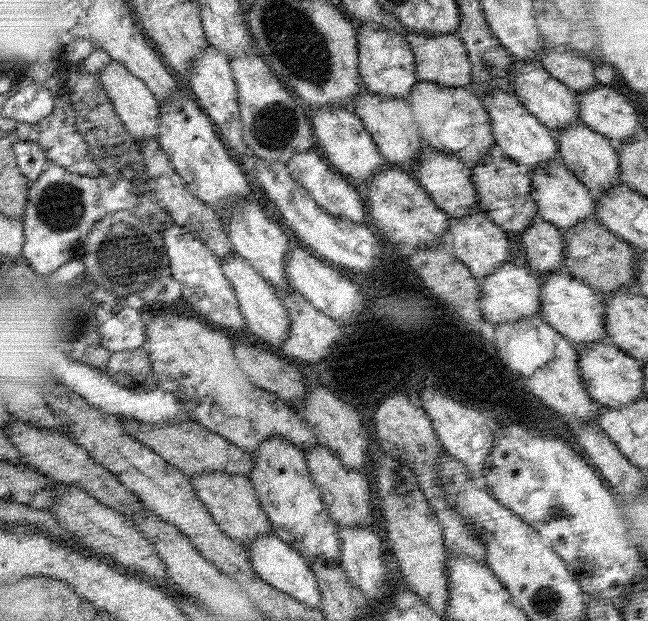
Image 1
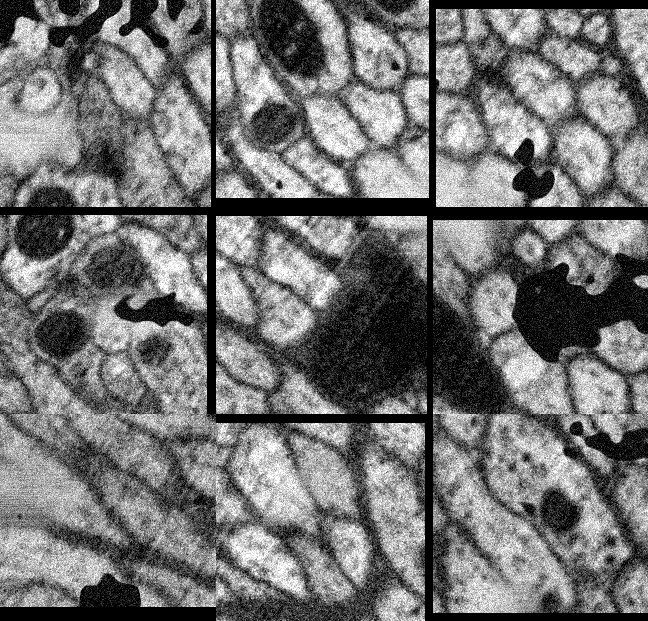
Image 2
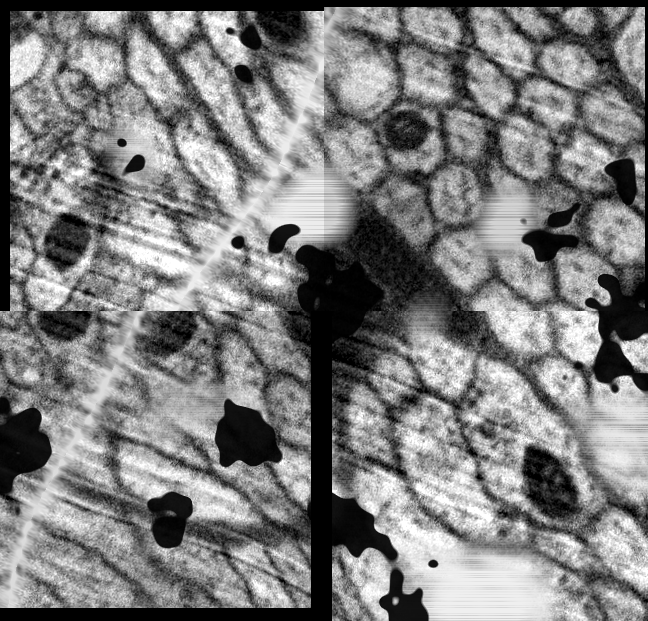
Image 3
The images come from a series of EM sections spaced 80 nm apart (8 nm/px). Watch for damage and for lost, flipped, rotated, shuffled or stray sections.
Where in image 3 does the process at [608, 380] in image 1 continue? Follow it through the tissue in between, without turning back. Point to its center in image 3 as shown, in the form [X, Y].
[580, 330]

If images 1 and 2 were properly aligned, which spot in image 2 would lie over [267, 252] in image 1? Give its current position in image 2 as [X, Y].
[253, 255]

